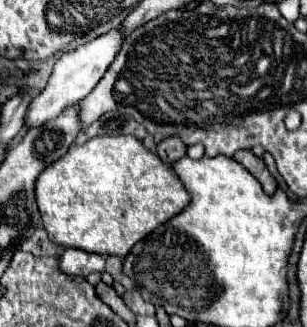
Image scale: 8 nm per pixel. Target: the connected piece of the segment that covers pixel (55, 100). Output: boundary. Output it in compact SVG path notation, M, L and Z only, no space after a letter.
M113 29L111 33L97 37L87 45L81 45L81 47L69 51L69 53L63 53L59 57L59 61L55 63L53 75L51 75L47 87L41 93L37 93L33 97L33 101L29 103L29 109L27 109L27 115L25 115L25 127L27 129L41 127L41 123L47 123L49 119L55 119L65 107L75 105L81 99L85 99L91 93L91 89L101 81L107 67L113 63L115 55L121 47L121 41L123 41L121 29Z

